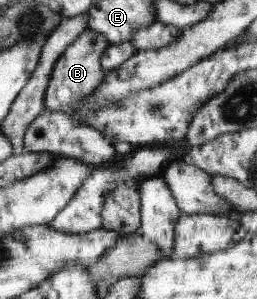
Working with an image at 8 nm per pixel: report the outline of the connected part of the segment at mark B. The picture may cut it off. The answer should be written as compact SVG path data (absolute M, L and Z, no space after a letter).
M85 28L85 31L75 38L75 41L65 49L61 57L55 62L45 90L45 110L71 112L79 100L94 93L94 90L100 87L107 74L107 71L102 68L102 55L109 44L102 33L91 28Z

